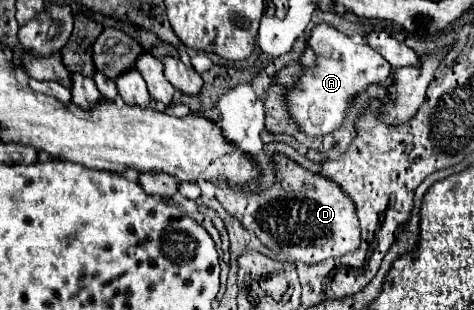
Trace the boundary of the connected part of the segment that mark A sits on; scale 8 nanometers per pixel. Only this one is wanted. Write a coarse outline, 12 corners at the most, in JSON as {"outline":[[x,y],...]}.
{"outline":[[324,22],[316,64],[284,92],[300,132],[340,128],[354,98],[392,68]]}

